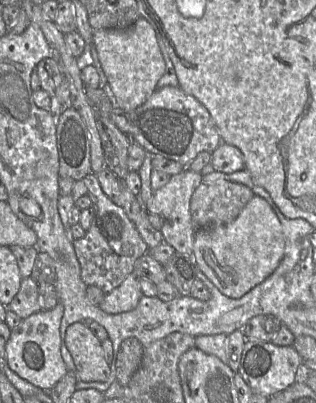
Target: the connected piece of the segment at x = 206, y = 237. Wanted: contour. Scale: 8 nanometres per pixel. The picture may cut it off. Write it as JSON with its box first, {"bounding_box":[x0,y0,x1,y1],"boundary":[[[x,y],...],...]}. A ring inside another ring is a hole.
{"bounding_box":[193,195,285,299],"boundary":[[[255,195],[232,222],[212,229],[196,230],[193,256],[199,269],[222,294],[239,299],[275,271],[284,256],[285,243],[285,235],[277,214],[265,199]]]}

